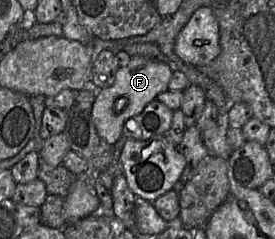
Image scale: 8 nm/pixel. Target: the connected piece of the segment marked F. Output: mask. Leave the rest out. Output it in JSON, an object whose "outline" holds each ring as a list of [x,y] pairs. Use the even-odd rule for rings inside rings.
{"outline":[[[133,56],[127,65],[119,67],[113,84],[96,91],[92,105],[92,120],[99,136],[114,145],[122,136],[125,123],[140,114],[160,93],[168,90],[171,74],[169,64],[143,56]]]}

